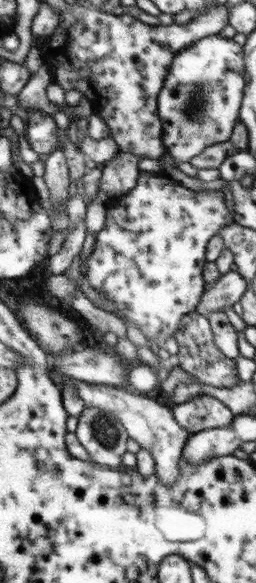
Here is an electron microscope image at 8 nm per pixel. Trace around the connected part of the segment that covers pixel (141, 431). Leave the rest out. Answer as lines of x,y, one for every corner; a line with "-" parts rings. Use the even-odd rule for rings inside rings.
52,368
52,377
58,377
58,383
70,385
76,389
76,395
84,401
86,407
96,407
95,409
110,412
118,417
128,430
128,435
137,441
142,449
148,449
156,461
155,473
160,477
164,487
172,487
178,481
178,461
182,456
184,444
190,436
190,431
186,431
171,413
171,407
162,402
160,398
149,398
141,393
136,393
125,387
107,386
104,384
93,384
74,379
60,370

